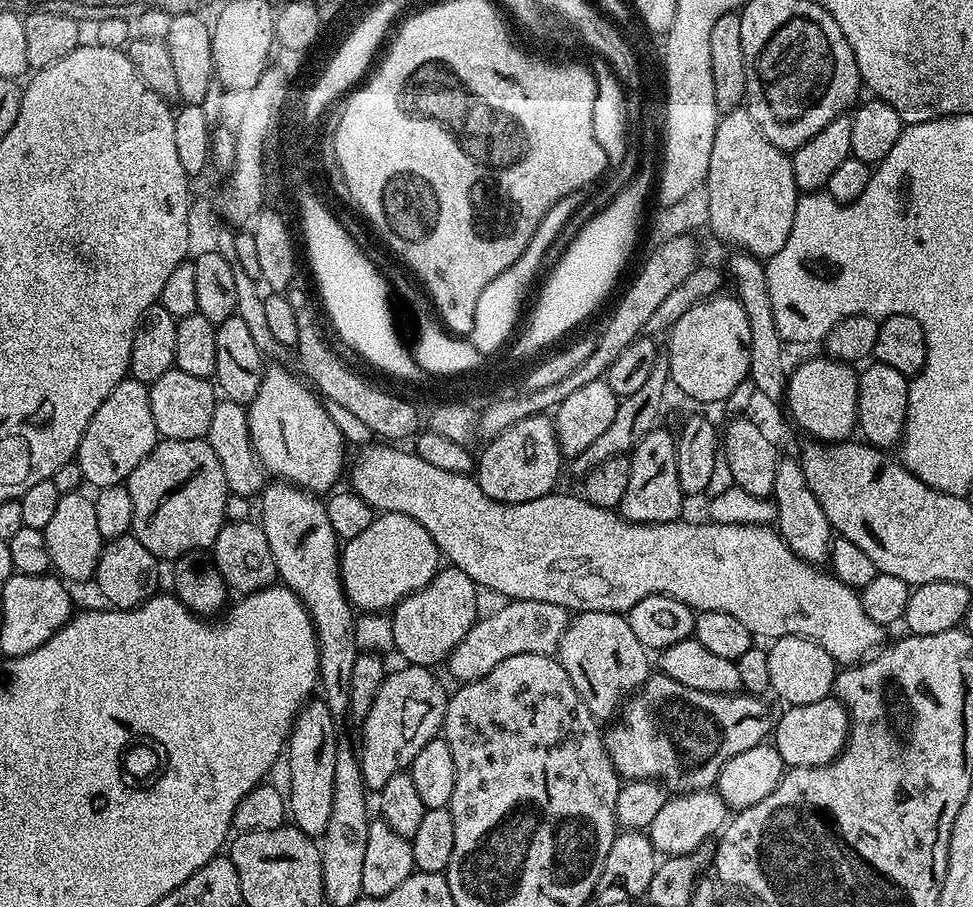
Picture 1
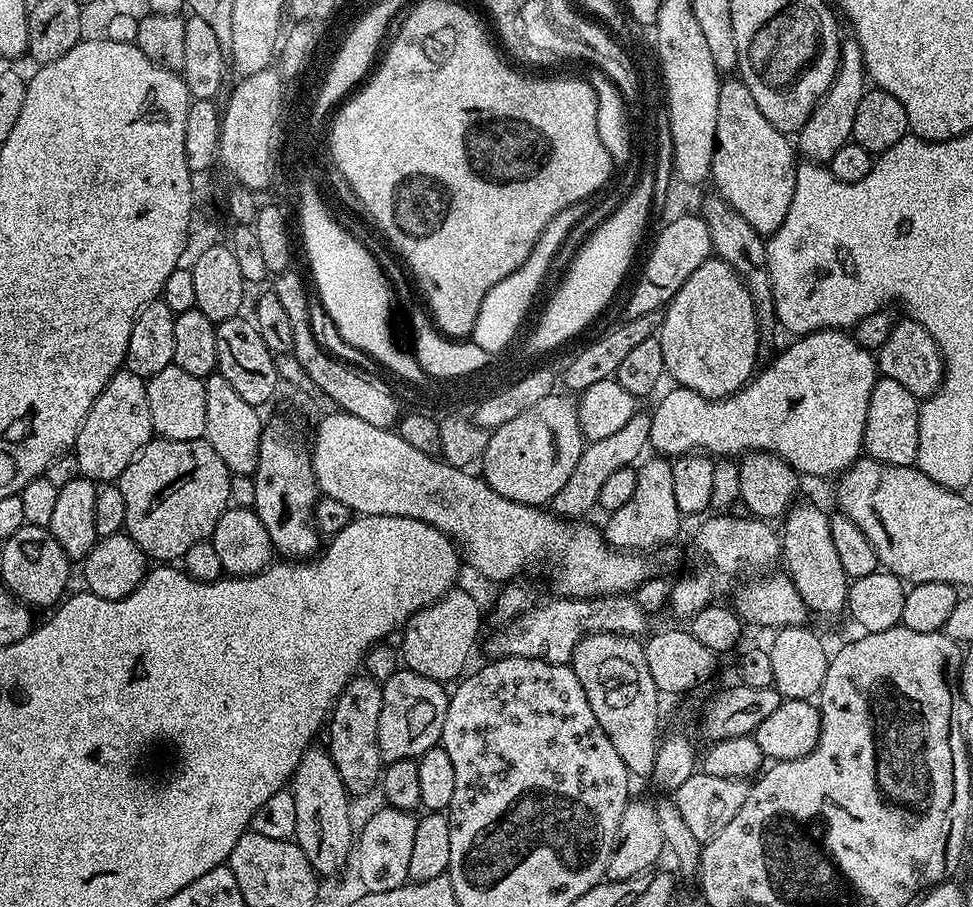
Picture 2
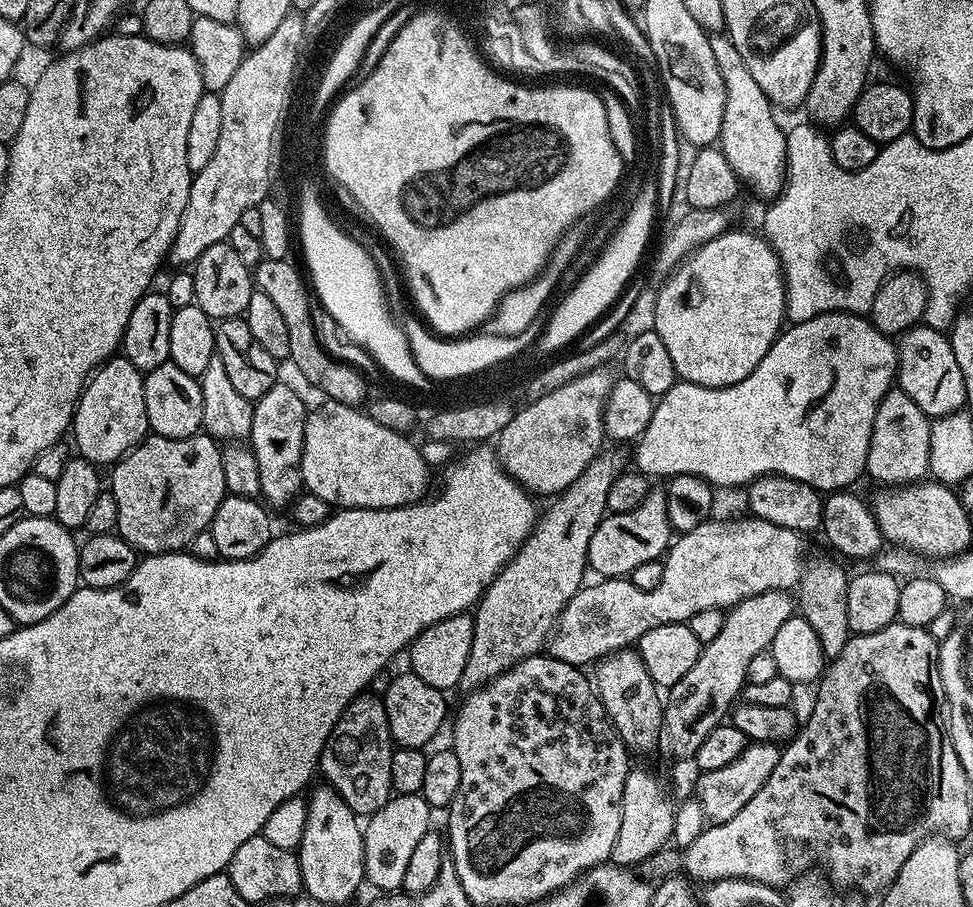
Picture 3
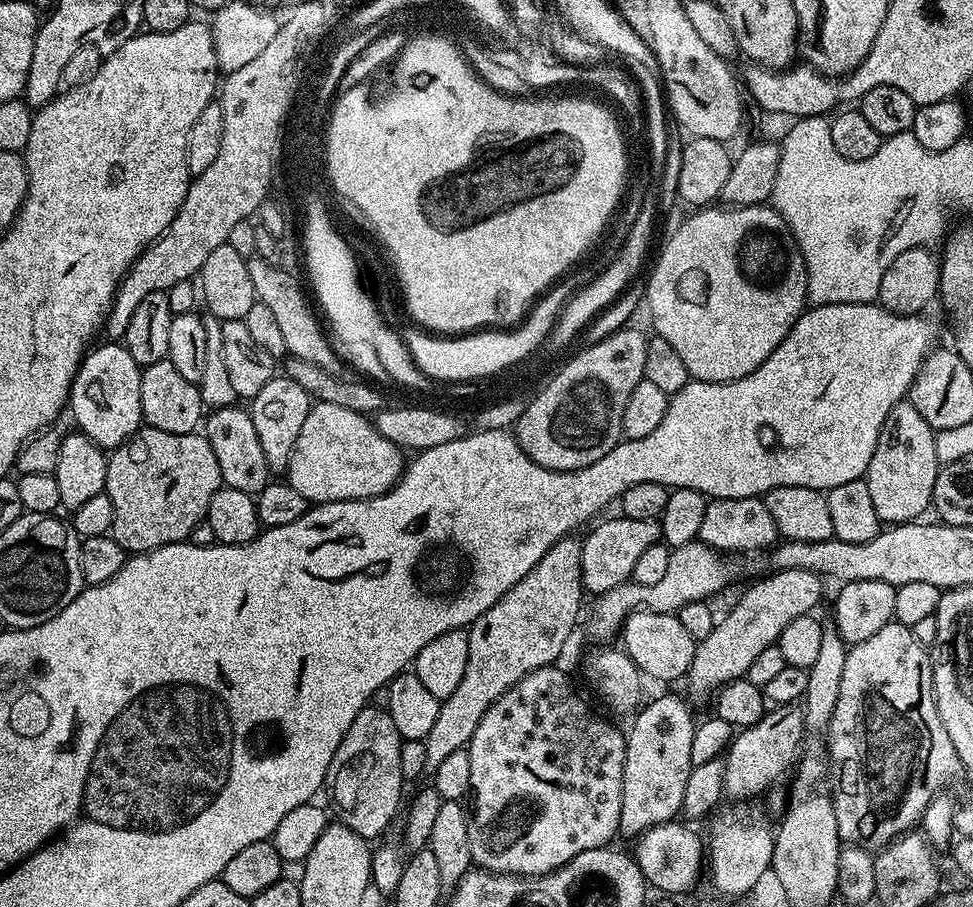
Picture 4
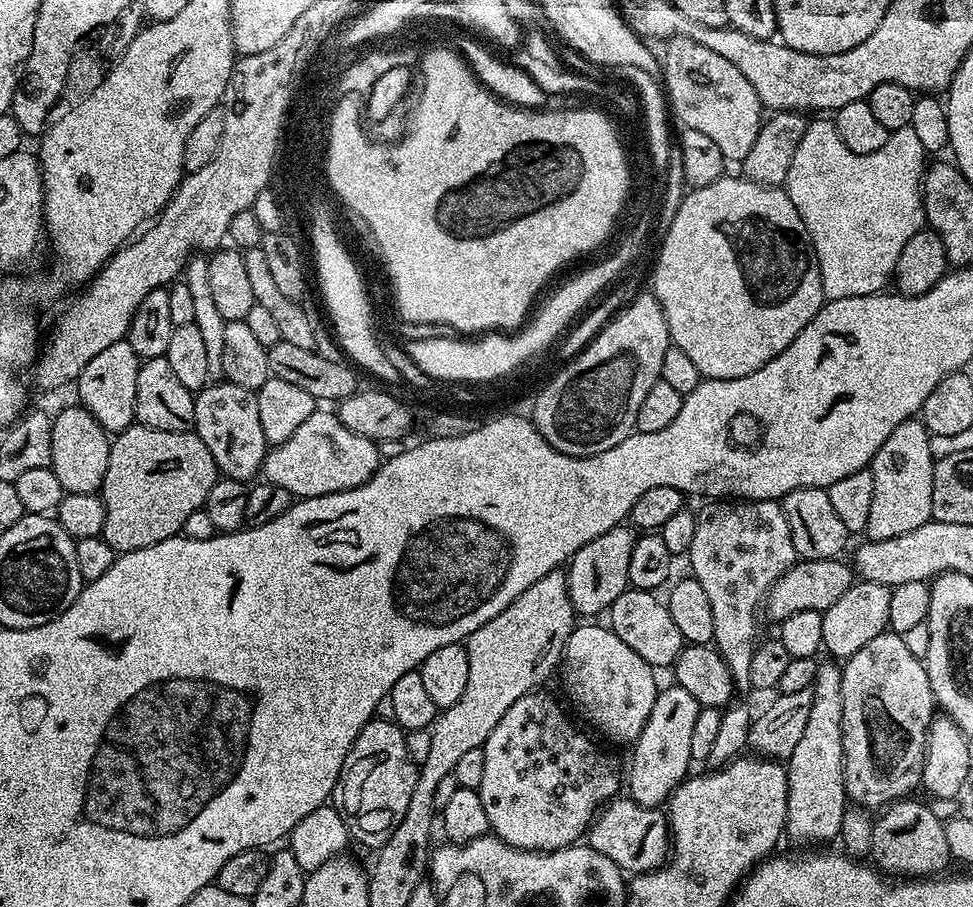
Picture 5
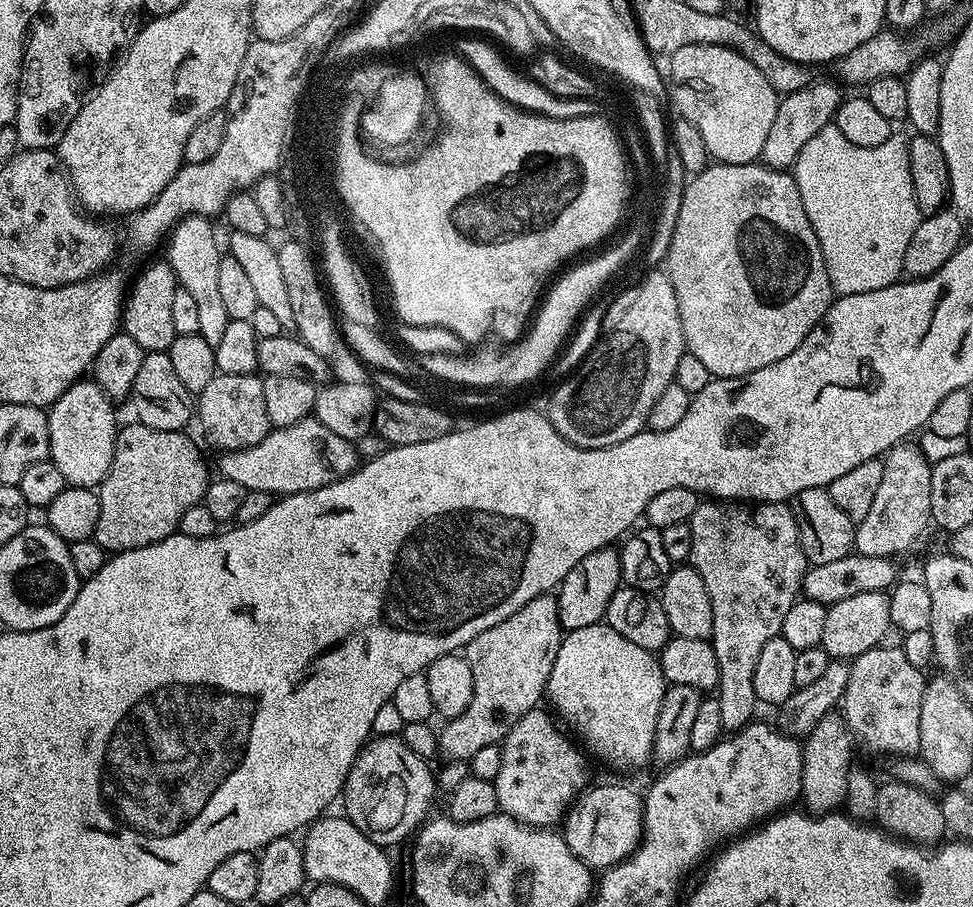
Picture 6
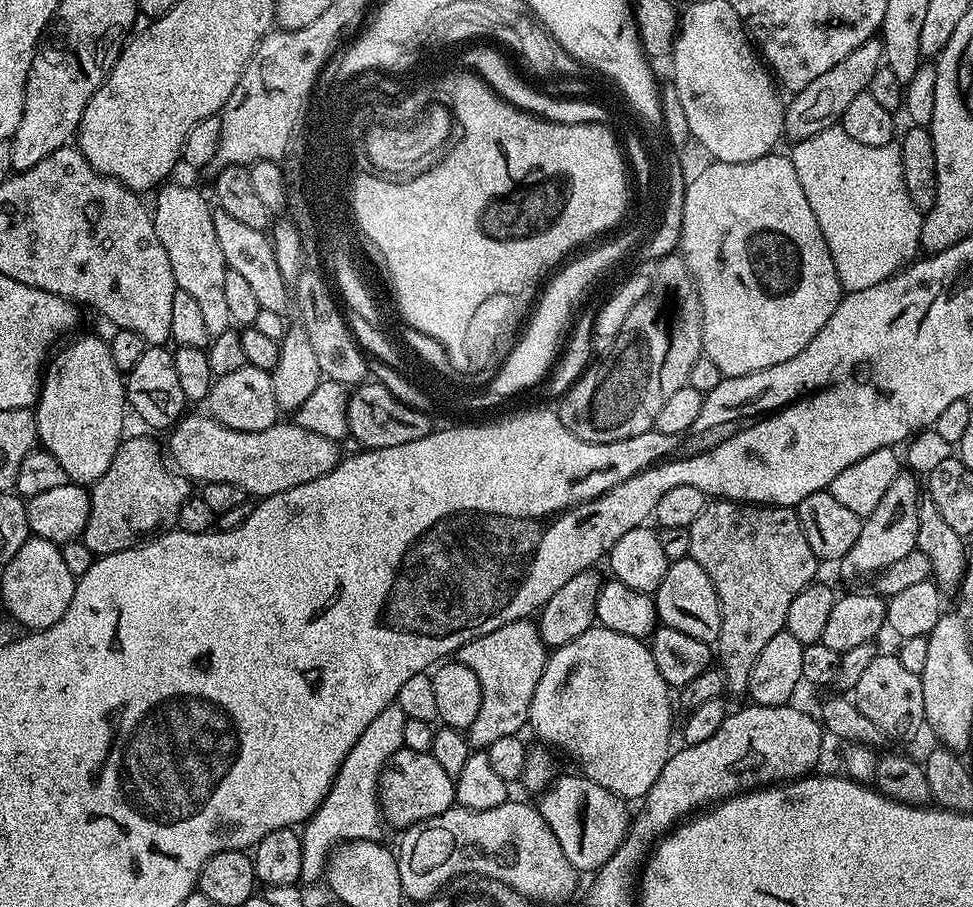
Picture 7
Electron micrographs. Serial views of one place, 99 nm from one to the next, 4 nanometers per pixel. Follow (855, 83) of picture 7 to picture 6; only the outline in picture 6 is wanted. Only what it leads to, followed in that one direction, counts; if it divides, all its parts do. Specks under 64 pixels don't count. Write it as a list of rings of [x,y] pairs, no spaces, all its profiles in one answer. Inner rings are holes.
[[[816,80],[799,88],[797,92],[789,92],[777,103],[776,113],[774,114],[774,122],[770,125],[770,134],[766,134],[766,146],[762,146],[760,151],[760,160],[767,164],[770,168],[779,168],[788,170],[793,167],[798,158],[798,154],[802,154],[802,146],[806,146],[806,142],[810,142],[810,138],[814,138],[814,134],[818,134],[818,130],[829,127],[835,121],[836,111],[842,99],[840,88],[832,80]]]

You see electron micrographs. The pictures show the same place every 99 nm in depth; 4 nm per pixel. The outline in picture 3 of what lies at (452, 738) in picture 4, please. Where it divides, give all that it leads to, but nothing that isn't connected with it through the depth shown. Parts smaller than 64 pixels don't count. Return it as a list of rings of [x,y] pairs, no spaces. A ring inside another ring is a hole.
[[[600,451],[594,458],[594,462],[590,462],[590,466],[586,466],[586,470],[578,474],[576,481],[549,503],[553,504],[545,514],[543,511],[531,535],[528,536],[523,547],[516,552],[515,558],[492,579],[492,585],[480,597],[480,602],[476,605],[472,616],[474,646],[470,646],[470,658],[466,658],[466,670],[462,670],[459,683],[459,687],[464,688],[465,693],[484,687],[518,662],[531,656],[541,655],[545,651],[562,610],[585,583],[584,572],[589,571],[590,538],[594,538],[594,530],[598,530],[598,526],[608,512],[606,497],[610,494],[610,486],[614,486],[614,478],[621,476],[630,464],[629,453],[627,456],[624,452],[608,451]]]

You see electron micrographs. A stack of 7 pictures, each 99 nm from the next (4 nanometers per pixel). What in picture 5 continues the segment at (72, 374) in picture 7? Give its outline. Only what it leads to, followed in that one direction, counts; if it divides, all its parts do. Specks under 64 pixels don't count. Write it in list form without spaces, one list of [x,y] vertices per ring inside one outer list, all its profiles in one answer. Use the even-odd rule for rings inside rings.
[[[83,406],[64,408],[52,422],[52,469],[65,493],[99,493],[104,487],[110,458],[110,436]]]

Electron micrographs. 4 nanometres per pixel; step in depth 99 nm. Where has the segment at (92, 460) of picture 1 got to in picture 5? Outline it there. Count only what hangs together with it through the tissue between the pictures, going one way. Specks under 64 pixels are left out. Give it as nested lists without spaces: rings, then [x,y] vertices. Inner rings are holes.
[[[127,339],[114,342],[114,346],[102,350],[86,362],[86,370],[74,381],[74,389],[80,395],[79,403],[101,424],[105,432],[115,434],[133,423],[136,415],[136,387],[142,358],[130,346]]]

